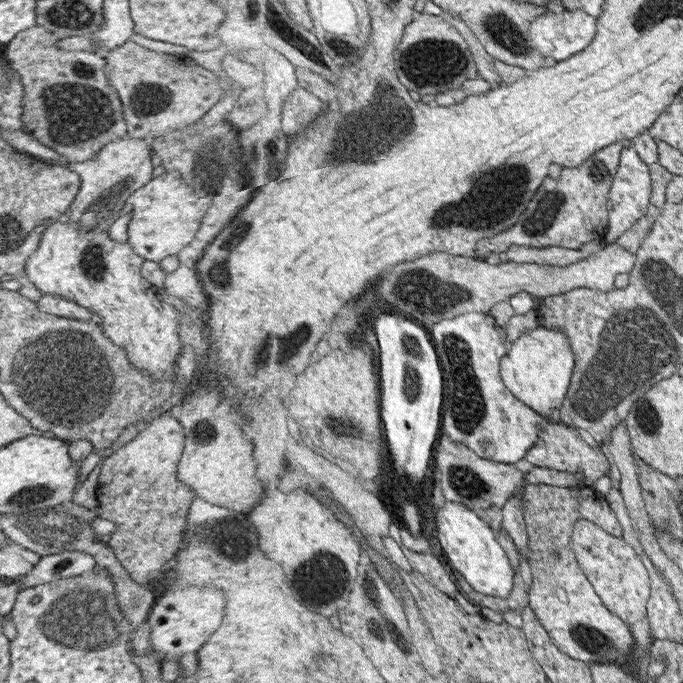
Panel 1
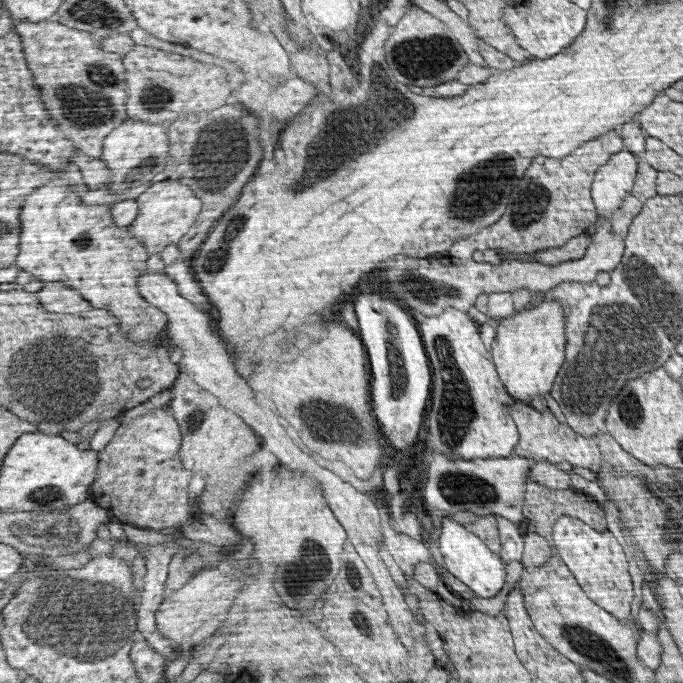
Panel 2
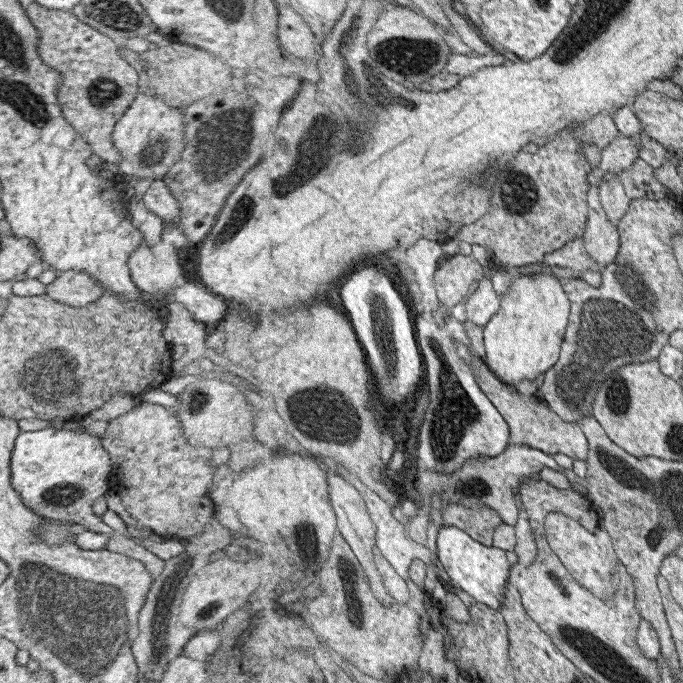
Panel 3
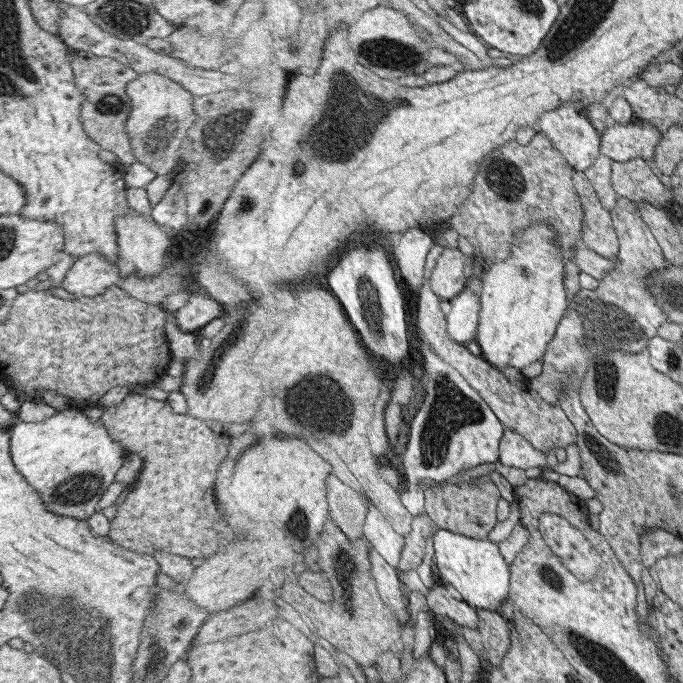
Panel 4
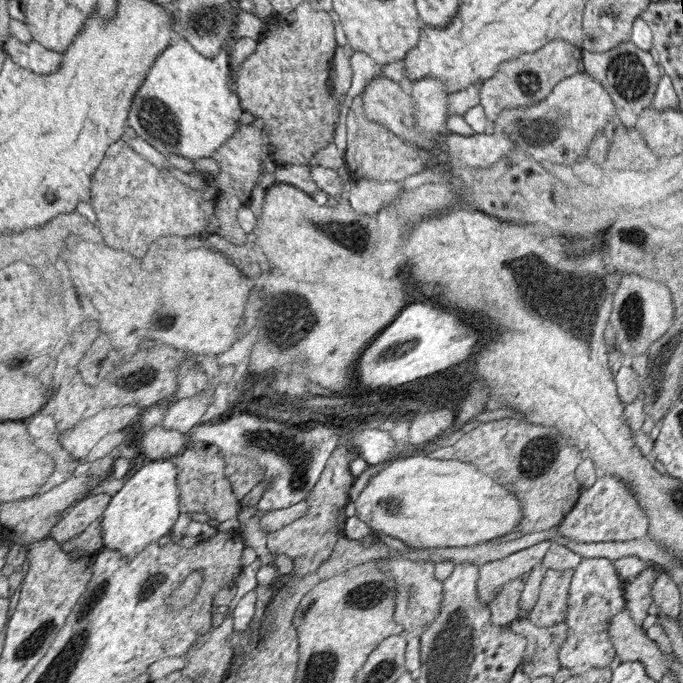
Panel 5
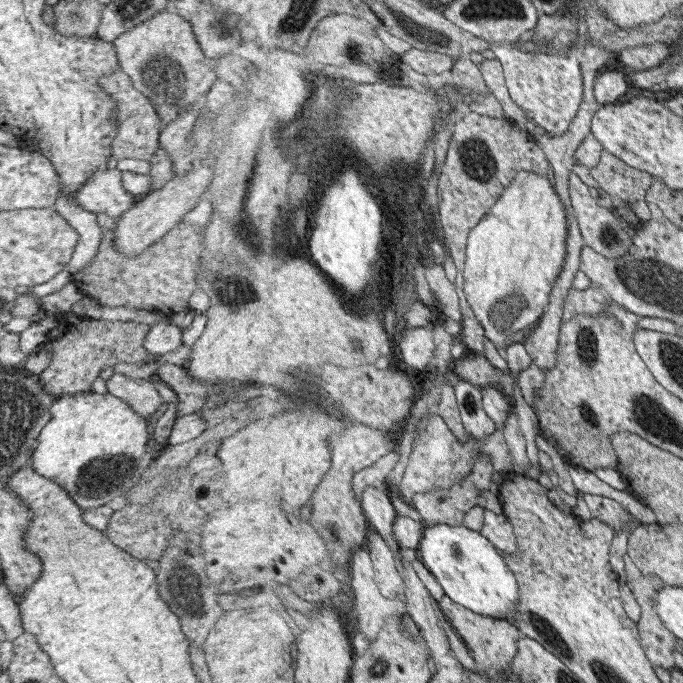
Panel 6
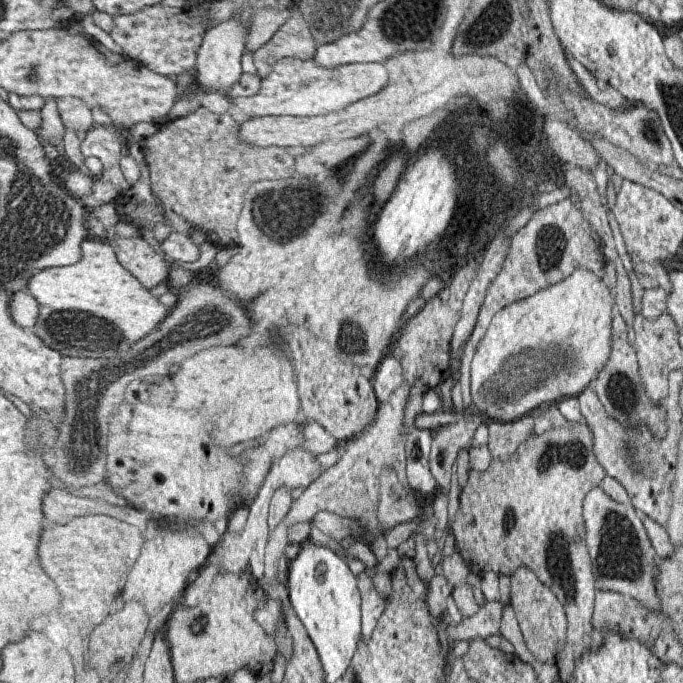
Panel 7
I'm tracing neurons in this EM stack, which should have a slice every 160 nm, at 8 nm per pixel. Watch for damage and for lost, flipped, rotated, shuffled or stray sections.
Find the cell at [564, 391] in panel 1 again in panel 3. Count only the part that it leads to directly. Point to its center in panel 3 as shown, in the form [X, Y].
[526, 339]

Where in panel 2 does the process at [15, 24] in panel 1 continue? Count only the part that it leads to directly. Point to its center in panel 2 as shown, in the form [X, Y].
[24, 2]

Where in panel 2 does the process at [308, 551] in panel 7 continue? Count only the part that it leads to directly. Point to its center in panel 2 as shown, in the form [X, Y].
[465, 554]

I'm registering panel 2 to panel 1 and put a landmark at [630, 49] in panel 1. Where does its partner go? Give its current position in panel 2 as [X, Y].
[636, 48]

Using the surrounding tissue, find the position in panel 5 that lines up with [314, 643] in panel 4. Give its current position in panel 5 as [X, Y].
[40, 369]

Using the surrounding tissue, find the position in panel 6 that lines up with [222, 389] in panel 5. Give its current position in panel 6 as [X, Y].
[367, 468]

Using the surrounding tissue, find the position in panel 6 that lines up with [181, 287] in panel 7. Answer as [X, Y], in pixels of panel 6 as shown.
[177, 381]

